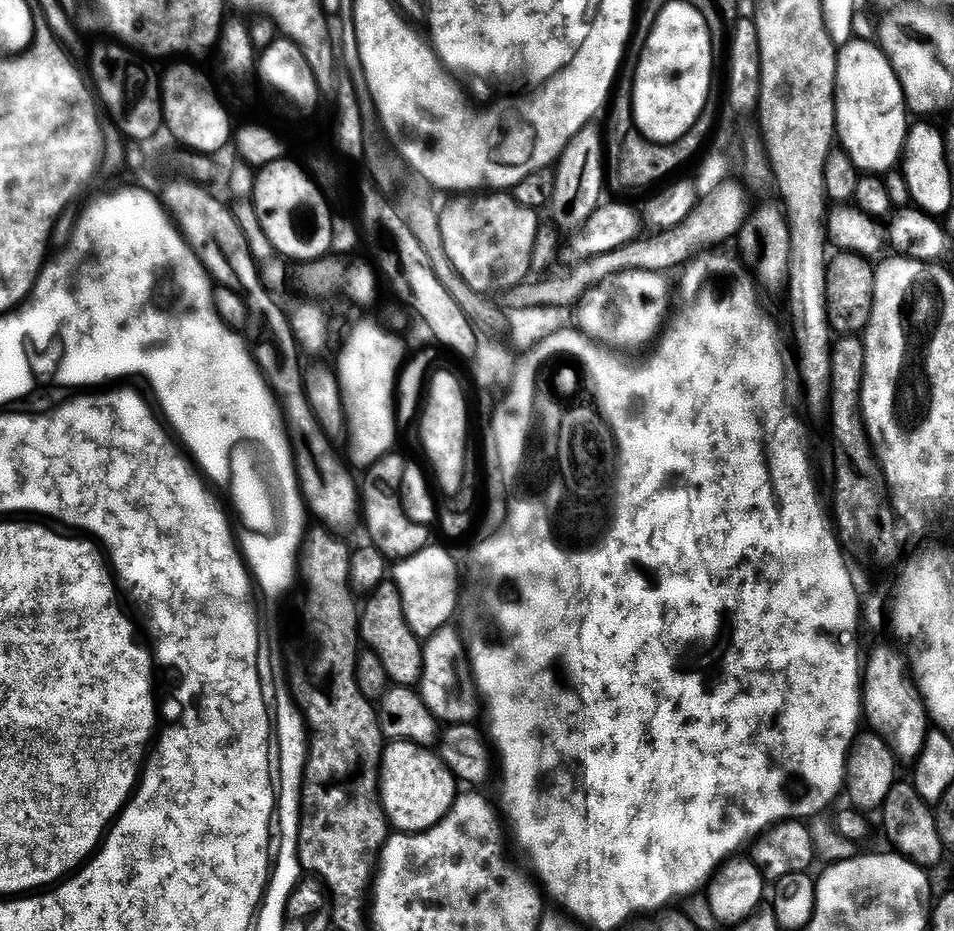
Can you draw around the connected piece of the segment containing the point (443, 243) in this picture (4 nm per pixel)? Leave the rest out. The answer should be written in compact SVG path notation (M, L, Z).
M489 191L487 194L460 194L444 209L439 209L440 235L439 247L444 248L454 270L462 276L474 290L487 294L496 294L499 288L511 290L517 284L525 283L531 270L531 255L534 254L535 240L542 233L538 212L520 206L512 194L507 191Z

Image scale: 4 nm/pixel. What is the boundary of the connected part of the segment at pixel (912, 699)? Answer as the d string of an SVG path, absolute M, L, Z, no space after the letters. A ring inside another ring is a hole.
M899 651L897 652L888 654L878 652L869 664L867 661L862 678L862 712L865 721L867 723L874 721L873 729L890 744L895 755L904 761L916 756L918 758L923 753L926 733L930 729L930 717L920 696L919 688L910 675L905 657Z

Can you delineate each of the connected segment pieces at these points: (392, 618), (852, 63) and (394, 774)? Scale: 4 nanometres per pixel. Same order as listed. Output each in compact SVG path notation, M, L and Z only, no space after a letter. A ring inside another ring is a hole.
M385 578L367 597L360 620L363 645L375 653L391 683L404 687L417 685L422 677L423 647L421 639L411 630L404 614L401 594L393 579Z
M852 42L847 47L839 49L834 61L836 73L836 136L838 144L853 166L864 174L885 174L892 167L901 163L904 154L904 144L908 140L910 127L910 112L905 107L903 86L896 76L888 58L879 47L867 48L864 44Z
M398 740L387 745L384 758L379 761L379 801L393 829L401 833L422 834L432 828L447 812L452 810L458 795L458 779L431 747L421 747L408 740Z

